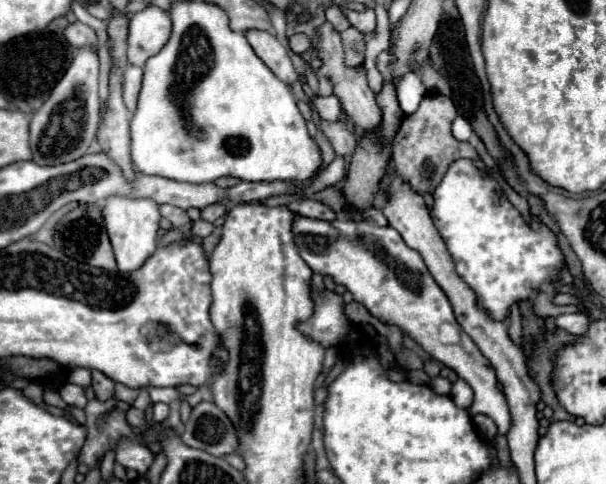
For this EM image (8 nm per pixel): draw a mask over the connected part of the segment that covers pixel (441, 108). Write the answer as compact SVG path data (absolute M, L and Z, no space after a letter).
M427 94L419 106L419 110L411 116L405 116L401 128L393 140L393 162L397 174L407 180L419 194L433 192L447 172L449 164L457 158L471 158L479 160L477 150L469 142L459 142L451 134L451 122L457 118L455 104L443 94Z

